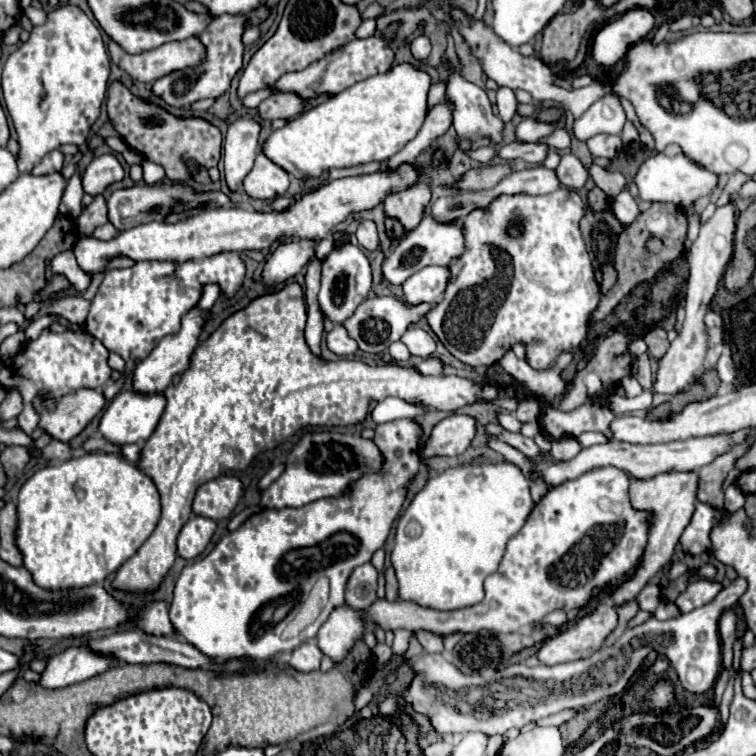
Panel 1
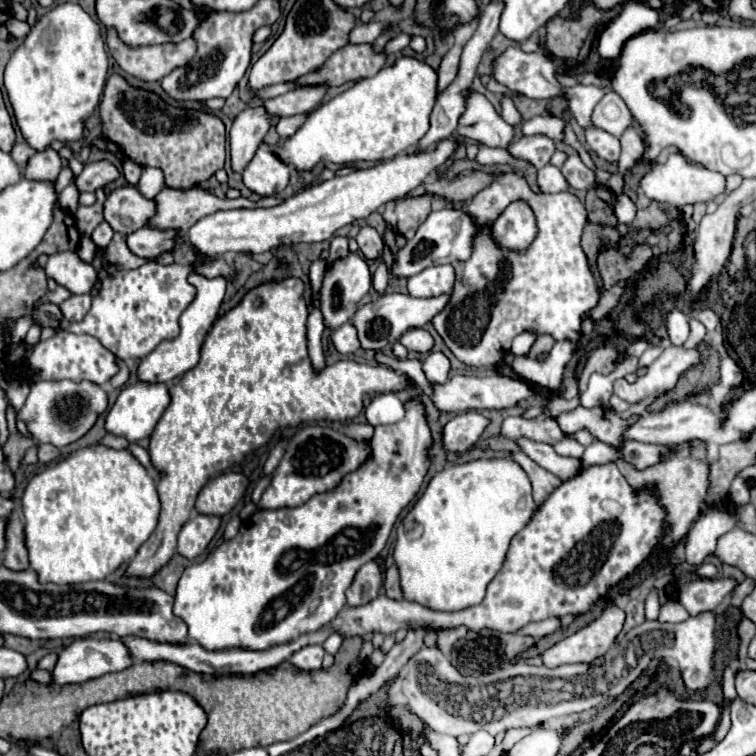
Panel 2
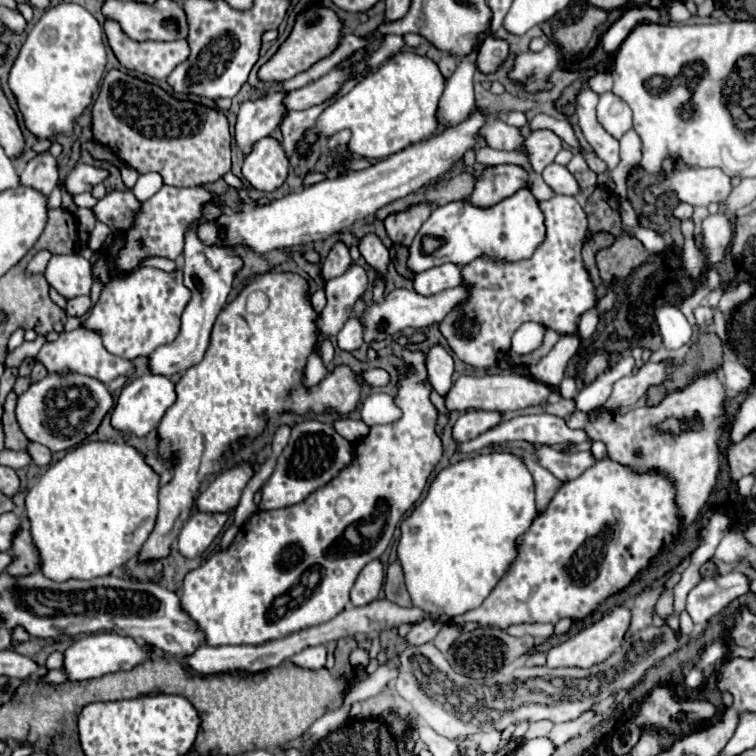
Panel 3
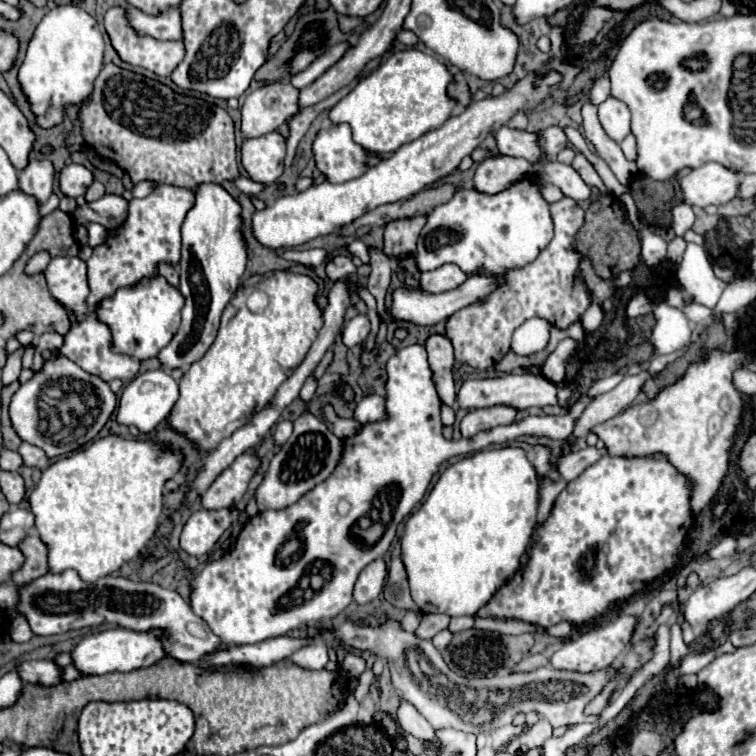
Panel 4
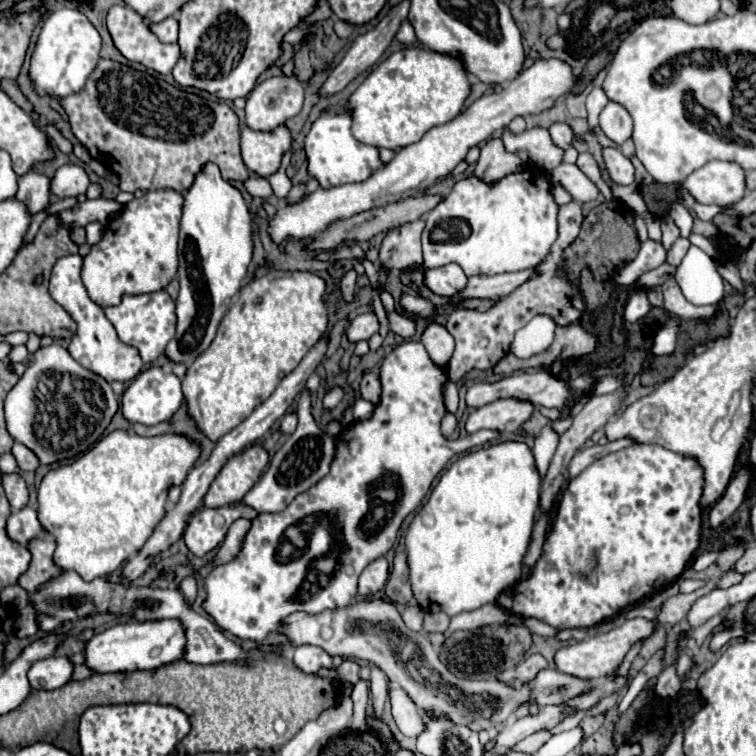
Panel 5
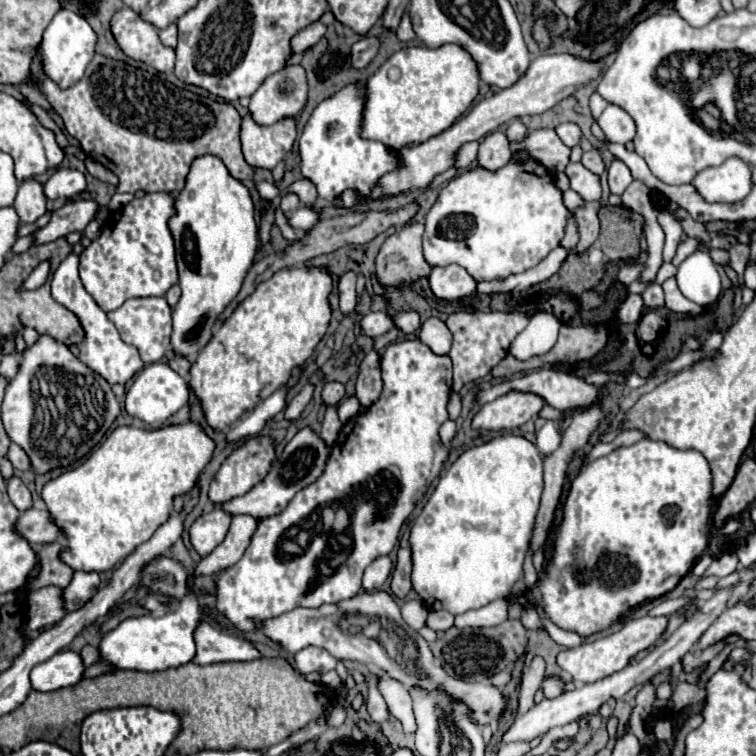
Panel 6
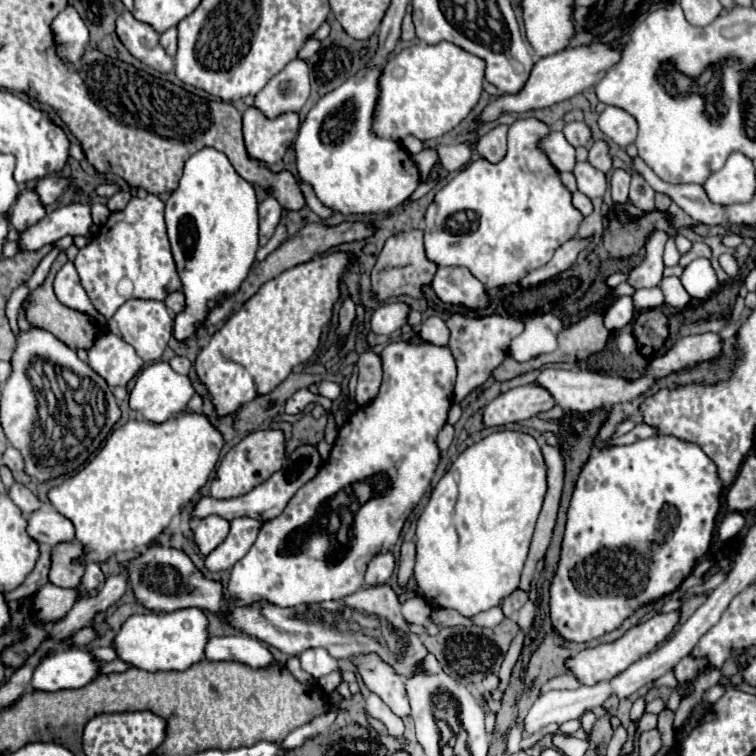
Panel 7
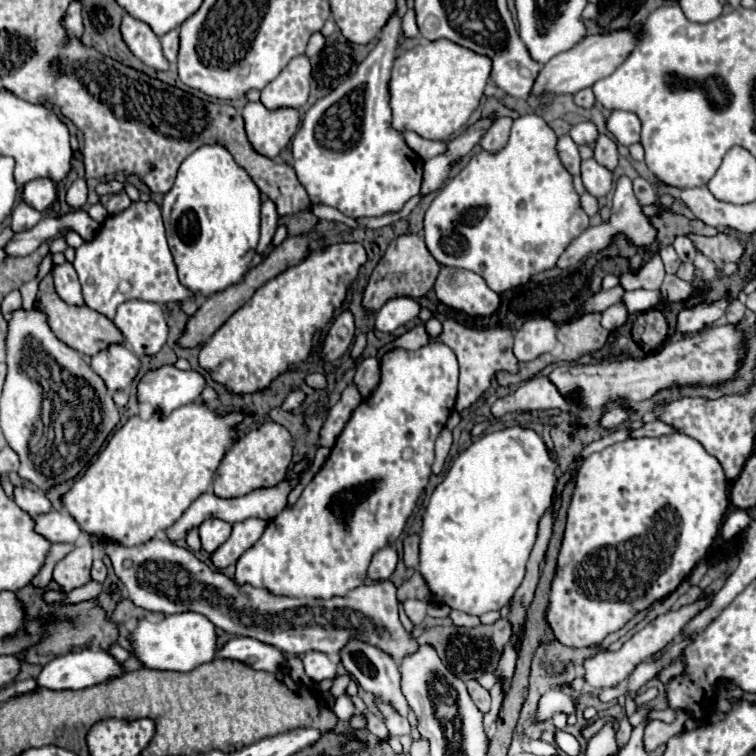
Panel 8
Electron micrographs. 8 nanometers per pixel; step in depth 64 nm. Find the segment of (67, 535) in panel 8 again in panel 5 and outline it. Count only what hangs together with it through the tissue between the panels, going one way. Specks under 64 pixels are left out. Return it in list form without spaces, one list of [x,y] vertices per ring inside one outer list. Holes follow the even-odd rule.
[[[22,508],[22,510],[16,510],[8,516],[6,520],[6,532],[8,532],[8,538],[18,542],[18,544],[28,544],[28,540],[40,536],[44,530],[38,522],[38,514],[34,508]]]

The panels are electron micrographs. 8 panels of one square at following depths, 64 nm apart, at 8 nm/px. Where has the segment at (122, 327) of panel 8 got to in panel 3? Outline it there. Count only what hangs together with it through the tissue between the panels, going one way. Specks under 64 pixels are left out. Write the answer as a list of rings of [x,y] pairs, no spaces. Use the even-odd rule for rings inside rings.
[[[136,268],[128,274],[112,276],[82,326],[92,332],[100,332],[108,352],[126,360],[134,360],[138,356],[150,356],[158,346],[170,344],[178,336],[180,314],[188,300],[190,290],[184,286],[180,268],[174,272]]]

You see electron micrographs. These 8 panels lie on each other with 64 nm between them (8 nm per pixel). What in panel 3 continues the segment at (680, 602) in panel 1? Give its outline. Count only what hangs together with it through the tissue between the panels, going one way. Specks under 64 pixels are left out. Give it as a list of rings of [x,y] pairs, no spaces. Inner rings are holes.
[[[740,572],[724,576],[704,576],[686,598],[686,610],[694,624],[706,624],[714,614],[726,608],[734,598],[748,592],[748,580]]]

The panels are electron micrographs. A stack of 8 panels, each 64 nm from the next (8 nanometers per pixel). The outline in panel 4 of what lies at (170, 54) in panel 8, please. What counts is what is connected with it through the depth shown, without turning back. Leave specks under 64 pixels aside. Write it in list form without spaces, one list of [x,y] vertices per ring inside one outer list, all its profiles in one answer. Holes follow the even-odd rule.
[[[134,6],[126,8],[126,20],[128,26],[136,34],[146,34],[156,40],[171,41],[182,38],[182,20],[180,20],[180,8],[168,8],[166,12],[152,16],[144,14]]]

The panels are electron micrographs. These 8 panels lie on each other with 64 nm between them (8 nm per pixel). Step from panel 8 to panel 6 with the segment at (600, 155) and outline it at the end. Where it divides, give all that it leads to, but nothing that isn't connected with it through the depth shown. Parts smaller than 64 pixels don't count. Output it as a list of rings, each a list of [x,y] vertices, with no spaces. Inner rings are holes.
[[[592,148],[592,150],[584,152],[580,162],[584,164],[584,168],[588,168],[590,172],[594,172],[596,176],[604,176],[604,162],[602,162],[602,158],[600,158],[600,152],[598,152],[596,148]]]

